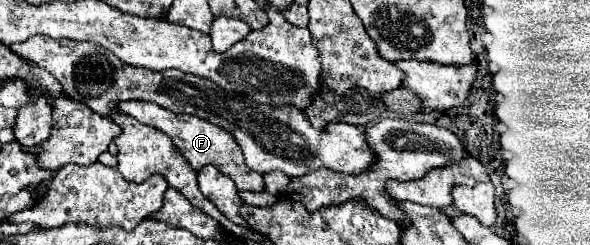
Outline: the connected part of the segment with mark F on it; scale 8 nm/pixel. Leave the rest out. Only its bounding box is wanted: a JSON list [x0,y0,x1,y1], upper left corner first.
[117,101,263,191]

